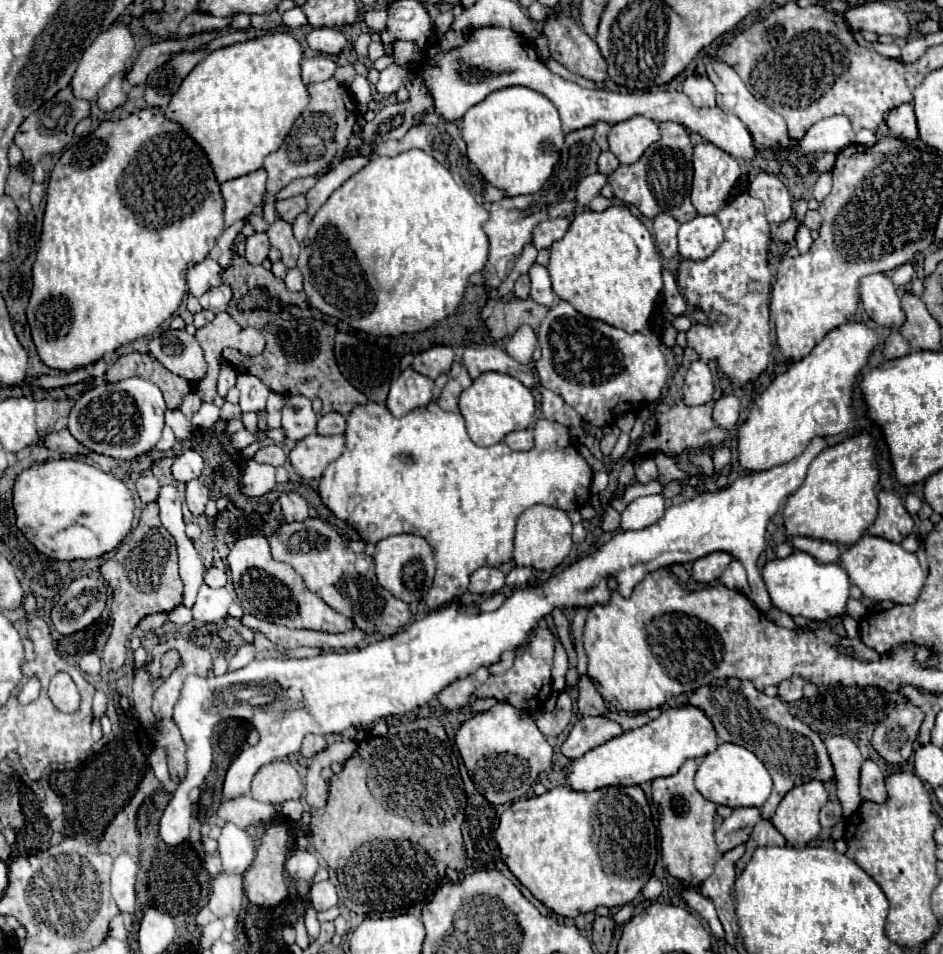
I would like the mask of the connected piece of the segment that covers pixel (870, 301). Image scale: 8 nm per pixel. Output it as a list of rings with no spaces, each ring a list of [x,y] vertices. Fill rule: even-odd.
[[[885,273],[861,279],[861,303],[871,321],[881,327],[899,329],[901,321],[905,321],[905,313],[901,313],[901,299]]]

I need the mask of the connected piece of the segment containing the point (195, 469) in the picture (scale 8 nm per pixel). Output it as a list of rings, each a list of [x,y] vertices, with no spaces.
[[[189,449],[183,455],[175,457],[175,463],[173,463],[171,471],[173,471],[173,477],[177,481],[189,483],[189,481],[193,481],[193,479],[197,479],[201,475],[201,471],[203,471],[203,459],[201,459],[199,453]]]

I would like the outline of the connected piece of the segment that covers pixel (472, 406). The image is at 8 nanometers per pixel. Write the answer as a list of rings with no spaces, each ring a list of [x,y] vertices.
[[[481,373],[469,389],[465,389],[459,397],[459,411],[465,417],[467,433],[475,445],[489,447],[501,443],[505,435],[511,431],[527,429],[535,415],[535,397],[531,389],[519,383],[511,375],[503,373]]]

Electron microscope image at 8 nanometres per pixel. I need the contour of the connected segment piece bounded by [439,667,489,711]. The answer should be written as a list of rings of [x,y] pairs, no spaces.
[[[479,667],[475,673],[471,673],[469,677],[463,677],[461,681],[453,681],[453,685],[447,685],[441,693],[439,693],[439,701],[445,709],[455,711],[467,705],[469,697],[473,695],[473,691],[483,685],[489,677],[489,669],[487,667]]]

